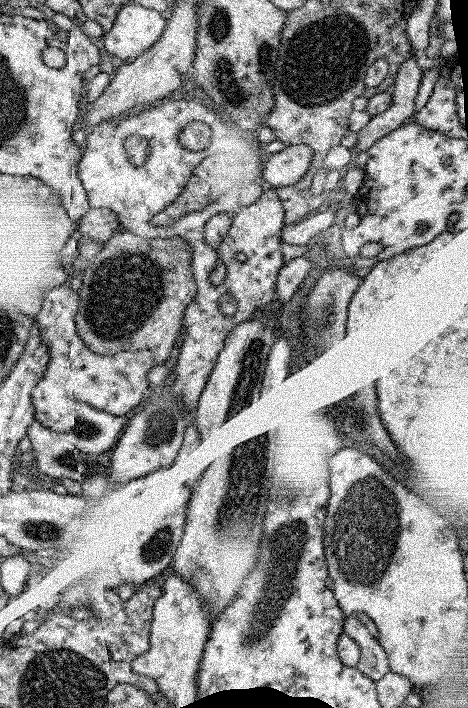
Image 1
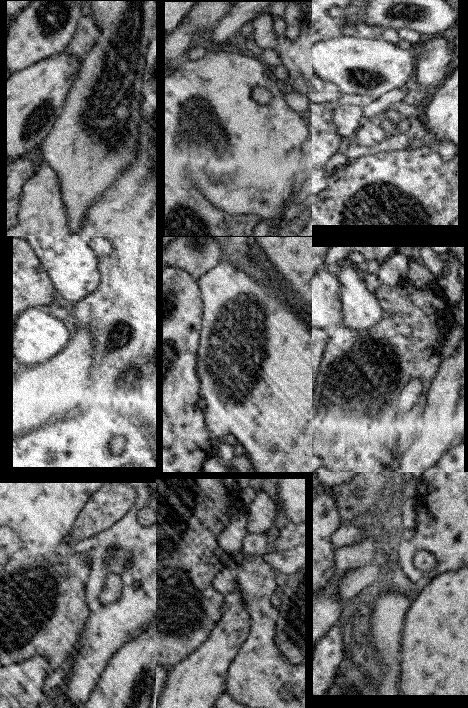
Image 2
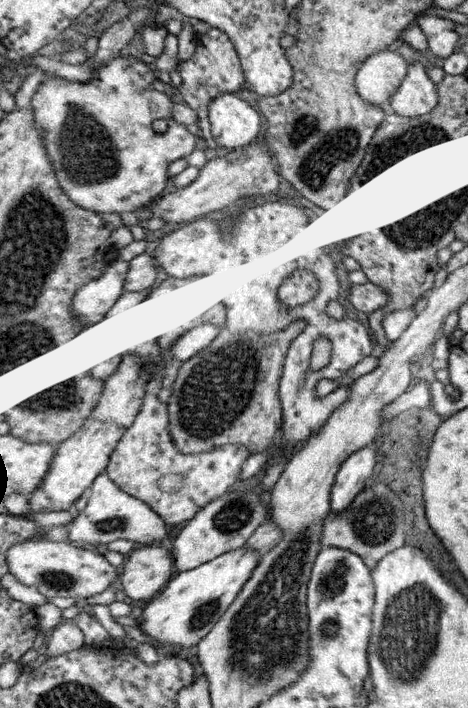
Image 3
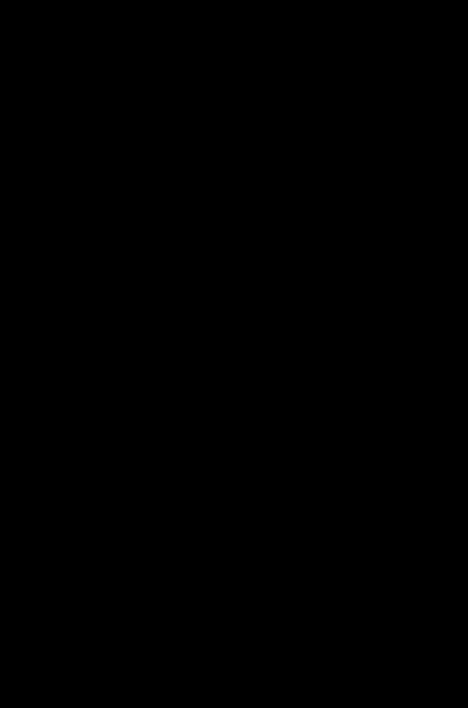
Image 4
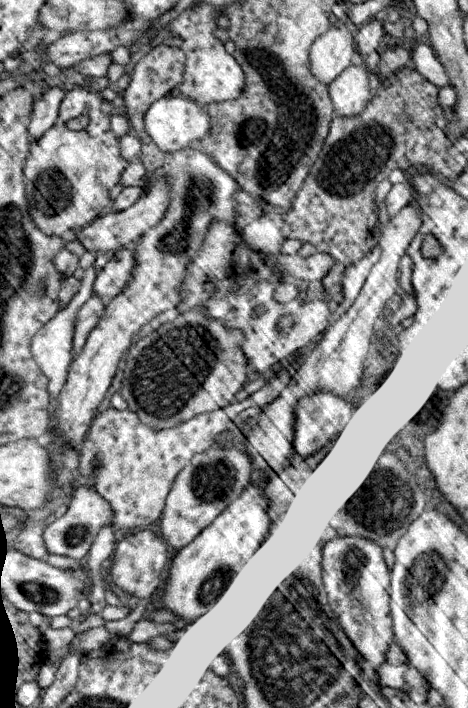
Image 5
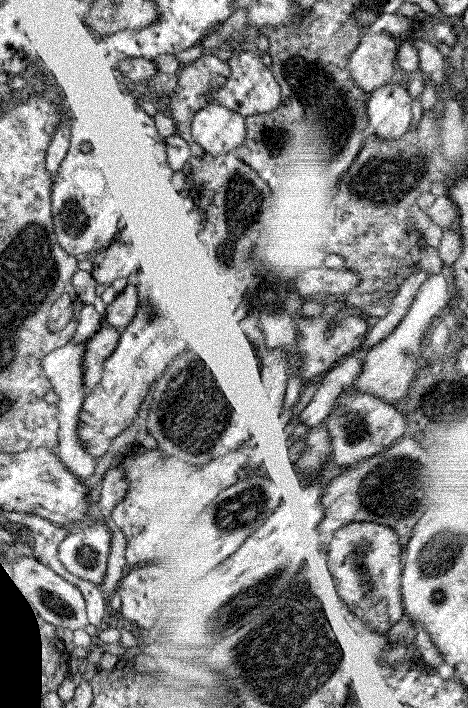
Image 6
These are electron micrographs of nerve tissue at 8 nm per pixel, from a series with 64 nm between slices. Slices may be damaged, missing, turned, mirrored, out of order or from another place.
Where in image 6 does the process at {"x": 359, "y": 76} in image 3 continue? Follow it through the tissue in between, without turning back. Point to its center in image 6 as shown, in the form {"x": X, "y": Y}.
{"x": 373, "y": 64}

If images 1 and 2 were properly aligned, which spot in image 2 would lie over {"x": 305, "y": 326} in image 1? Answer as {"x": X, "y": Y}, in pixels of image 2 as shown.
{"x": 356, "y": 633}

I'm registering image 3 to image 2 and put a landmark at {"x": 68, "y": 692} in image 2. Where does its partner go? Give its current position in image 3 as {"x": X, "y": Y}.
{"x": 251, "y": 490}

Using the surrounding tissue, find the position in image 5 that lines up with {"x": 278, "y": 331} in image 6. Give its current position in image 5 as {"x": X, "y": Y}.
{"x": 239, "y": 314}

